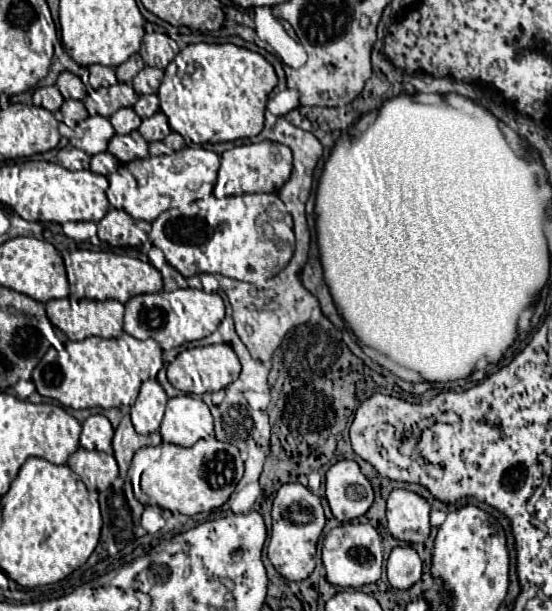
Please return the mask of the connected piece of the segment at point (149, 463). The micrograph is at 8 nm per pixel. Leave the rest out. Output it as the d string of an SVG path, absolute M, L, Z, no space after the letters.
M199 439L193 447L185 449L173 443L157 447L141 447L129 469L134 495L143 505L157 505L183 515L197 515L227 503L237 483L243 477L243 459L239 449L219 439Z

